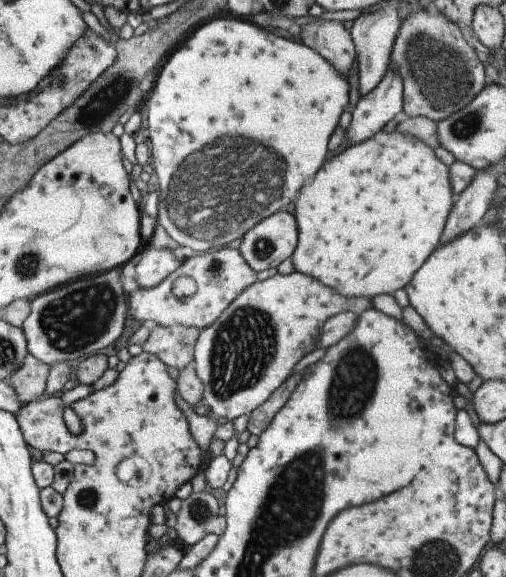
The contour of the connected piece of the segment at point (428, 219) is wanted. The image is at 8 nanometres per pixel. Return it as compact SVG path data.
M380 130L365 142L347 146L341 153L337 153L335 157L331 157L329 161L324 162L319 167L316 175L313 175L313 178L306 181L300 188L294 200L295 211L293 211L293 216L296 222L297 242L295 250L289 258L292 262L292 269L294 272L315 279L325 288L345 298L371 299L375 295L380 294L392 295L398 289L405 288L409 284L415 271L423 265L423 262L426 261L431 252L438 246L449 211L453 206L451 194L448 167L443 165L441 161L438 161L433 150L412 136L400 135L396 131L384 133Z

